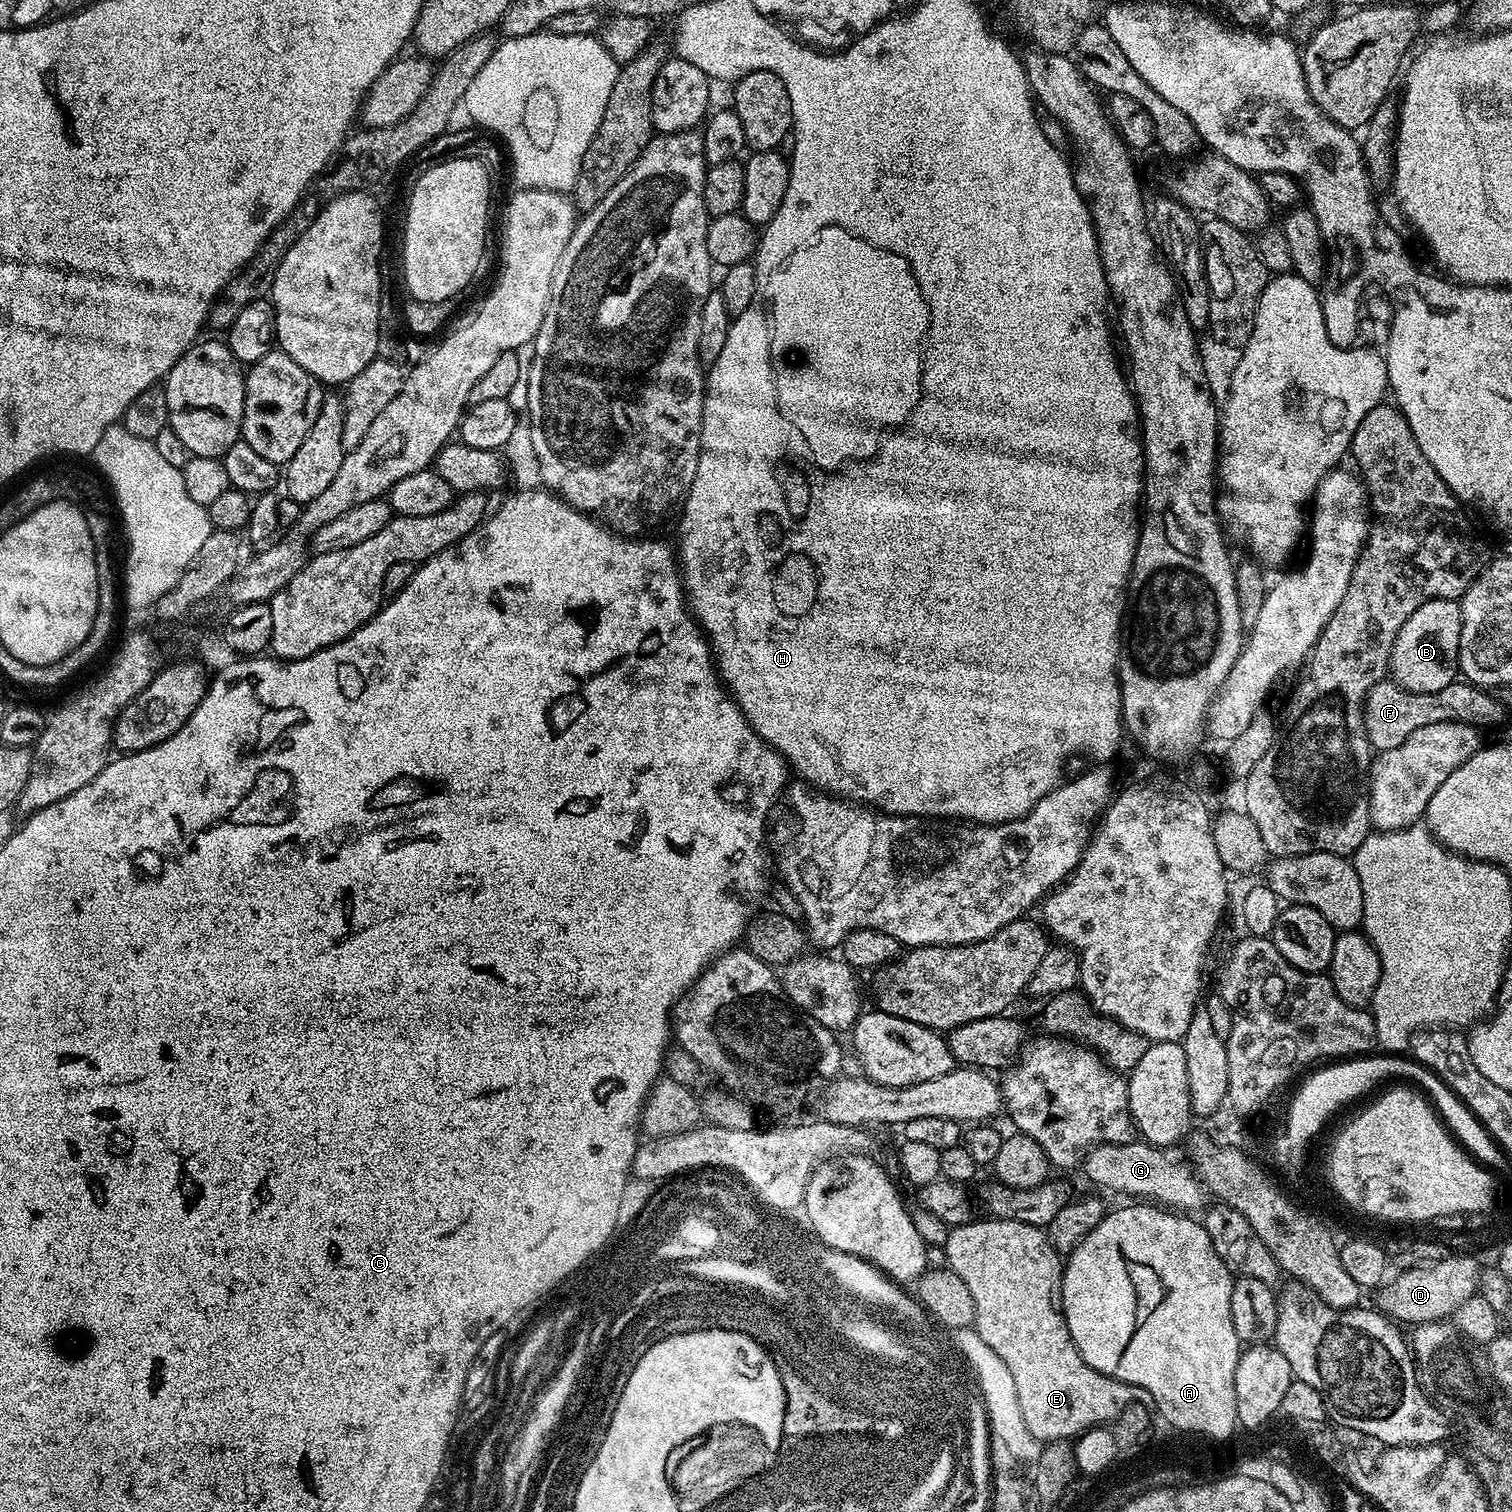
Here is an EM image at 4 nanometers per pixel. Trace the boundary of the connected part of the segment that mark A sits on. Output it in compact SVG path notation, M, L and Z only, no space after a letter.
M1132 1202L1129 1208L1115 1208L1086 1234L1086 1238L1067 1257L1064 1266L1064 1279L1060 1281L1060 1302L1066 1318L1066 1326L1070 1330L1070 1338L1074 1346L1082 1354L1082 1358L1094 1370L1112 1376L1123 1384L1133 1384L1143 1388L1145 1393L1160 1400L1160 1407L1174 1417L1177 1422L1183 1422L1184 1434L1200 1433L1206 1435L1208 1430L1224 1436L1224 1432L1232 1425L1232 1376L1240 1361L1242 1345L1234 1330L1234 1322L1230 1314L1230 1294L1232 1293L1233 1273L1218 1258L1210 1238L1206 1234L1203 1223L1199 1219L1191 1220L1191 1215L1177 1214L1148 1202Z

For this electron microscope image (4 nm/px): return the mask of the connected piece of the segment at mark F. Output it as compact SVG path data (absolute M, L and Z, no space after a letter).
M1385 678L1377 682L1364 699L1364 725L1368 731L1368 741L1372 743L1377 753L1402 746L1402 742L1406 742L1408 736L1414 734L1416 730L1422 730L1424 726L1457 720L1459 724L1472 724L1477 730L1485 730L1484 728L1492 728L1495 724L1502 723L1504 716L1506 709L1502 706L1502 702L1496 700L1495 695L1467 682L1453 682L1437 692L1407 692L1399 684Z

